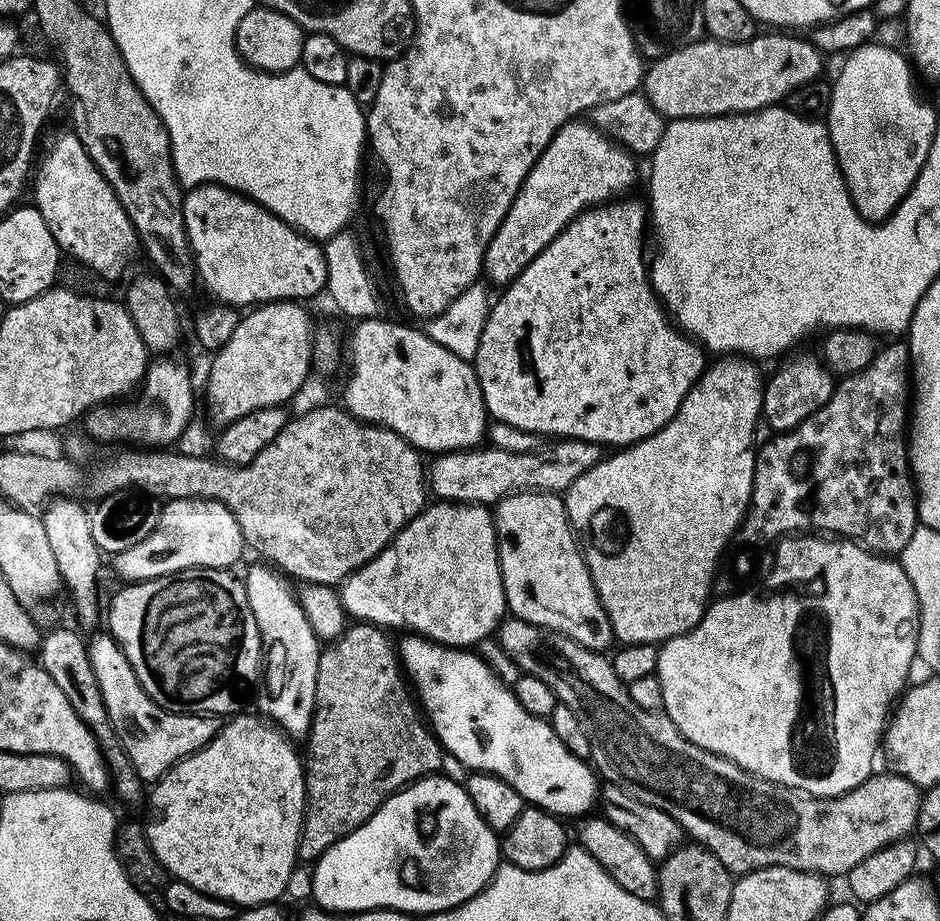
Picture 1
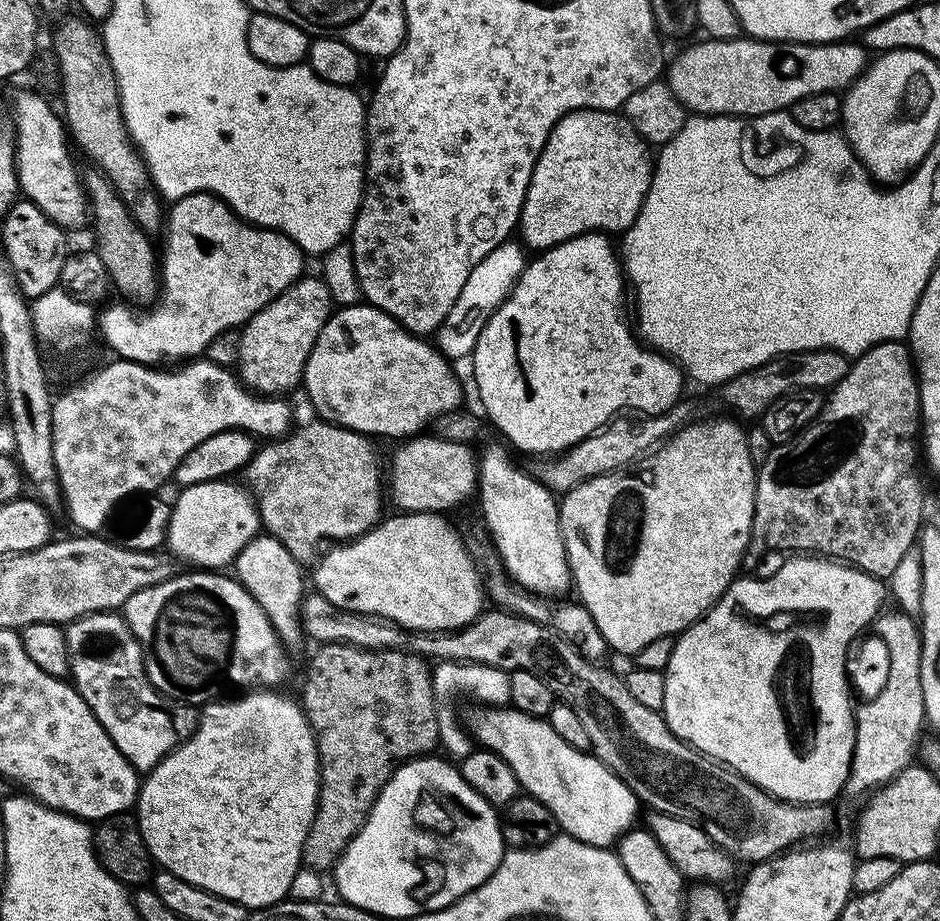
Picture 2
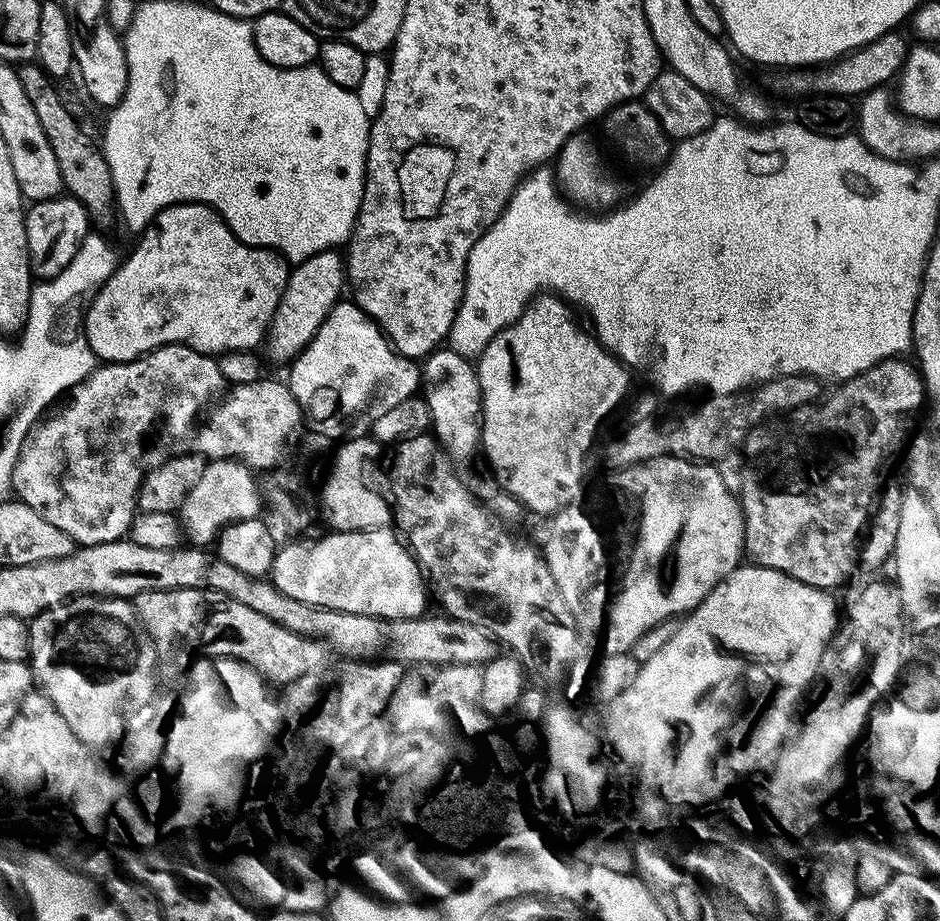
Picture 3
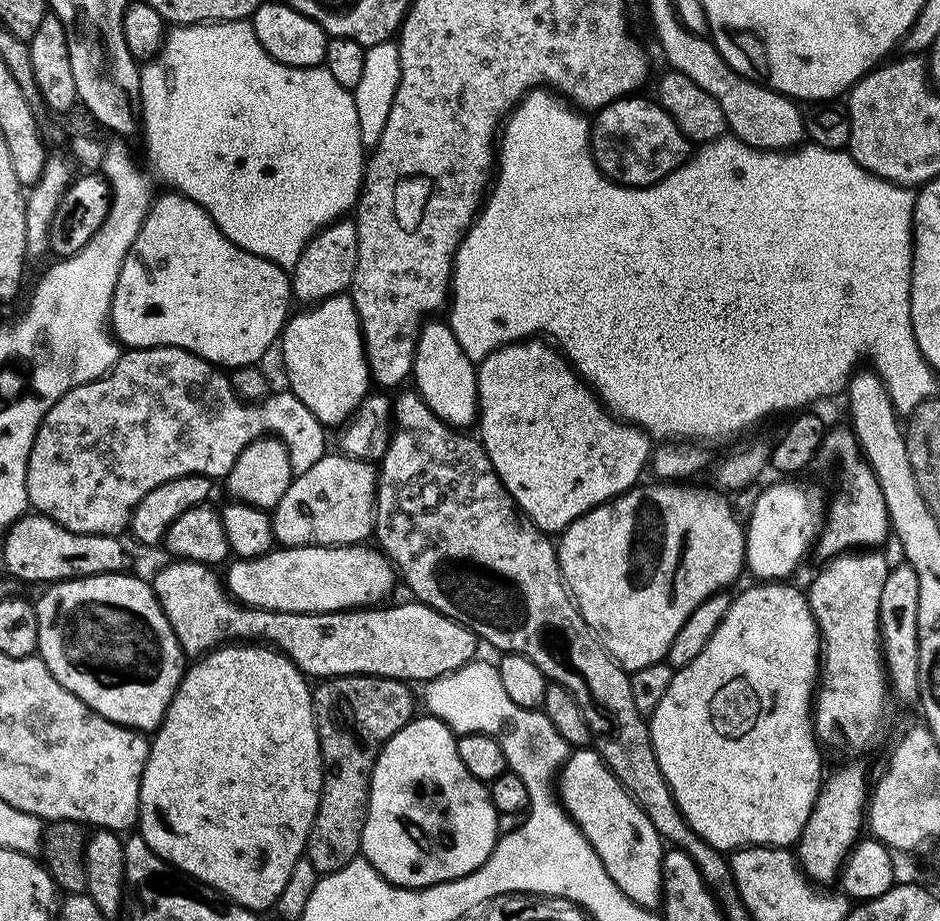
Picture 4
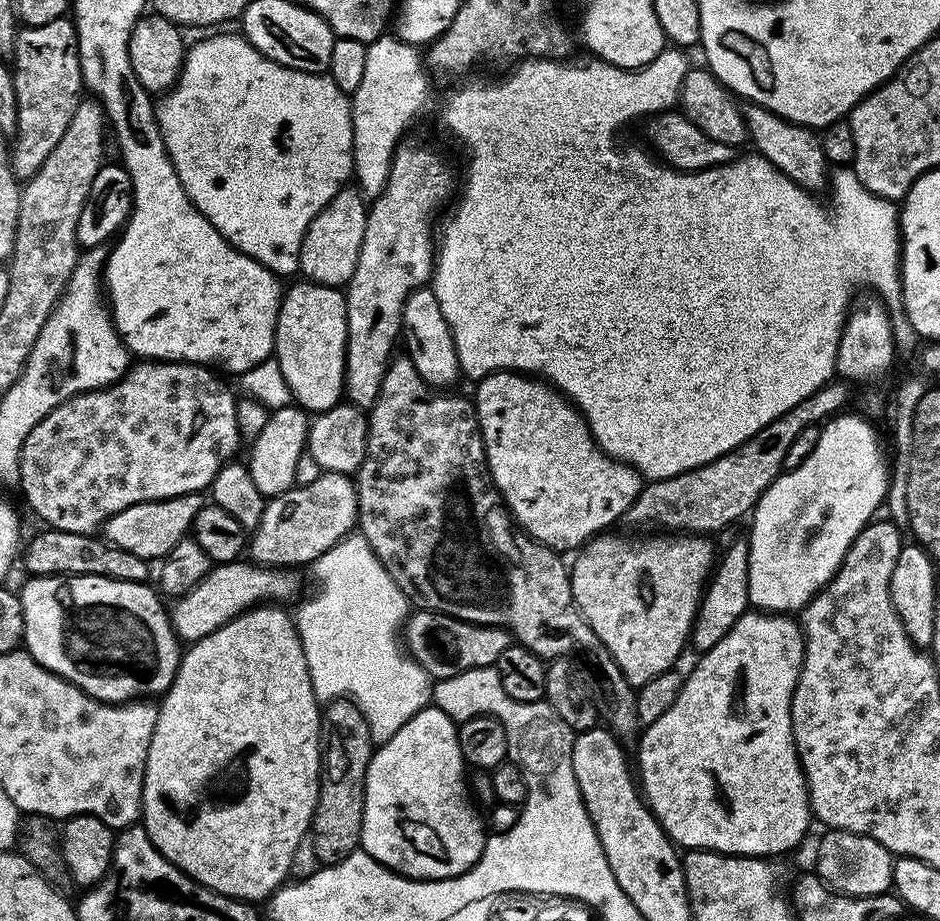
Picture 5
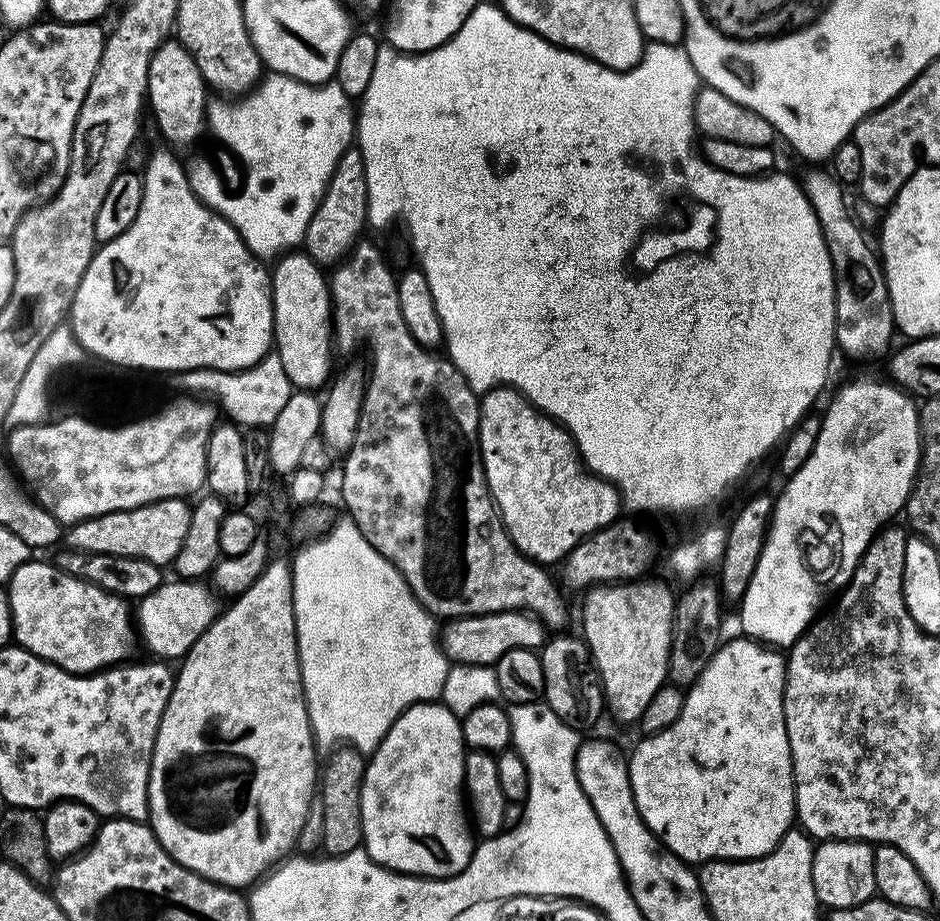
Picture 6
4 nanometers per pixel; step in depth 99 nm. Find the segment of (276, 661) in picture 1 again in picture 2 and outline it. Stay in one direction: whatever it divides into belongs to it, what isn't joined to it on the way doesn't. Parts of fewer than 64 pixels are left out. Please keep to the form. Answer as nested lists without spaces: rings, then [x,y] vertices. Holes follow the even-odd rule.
[[[258,534],[236,556],[235,568],[234,576],[239,587],[245,588],[258,602],[258,606],[262,606],[266,618],[280,635],[281,644],[291,646],[302,640],[300,605],[306,595],[306,589],[304,589],[306,576],[300,573],[301,561],[295,560],[290,550],[286,550],[286,546],[278,542],[278,538]]]

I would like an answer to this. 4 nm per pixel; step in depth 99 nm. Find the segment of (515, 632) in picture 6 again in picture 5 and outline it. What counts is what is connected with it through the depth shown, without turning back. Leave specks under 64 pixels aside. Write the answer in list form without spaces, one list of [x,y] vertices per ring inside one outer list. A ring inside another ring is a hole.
[[[416,610],[409,615],[402,636],[412,659],[436,680],[445,680],[466,670],[493,667],[502,650],[506,650],[510,643],[504,628],[495,628],[493,624],[471,624],[469,620],[459,620],[445,612],[427,610]]]

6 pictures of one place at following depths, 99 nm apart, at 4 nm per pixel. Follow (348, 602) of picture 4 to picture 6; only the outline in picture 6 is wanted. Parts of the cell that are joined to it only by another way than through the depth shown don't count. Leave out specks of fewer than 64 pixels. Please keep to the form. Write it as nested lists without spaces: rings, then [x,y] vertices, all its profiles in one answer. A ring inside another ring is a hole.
[[[196,578],[171,579],[165,579],[154,591],[140,599],[134,612],[134,620],[138,625],[138,636],[142,641],[143,647],[145,644],[156,655],[153,657],[159,658],[164,662],[173,662],[172,660],[176,659],[176,661],[179,661],[187,656],[188,651],[194,646],[194,642],[198,642],[198,638],[202,638],[202,634],[222,611],[221,597],[207,583],[201,582]]]

